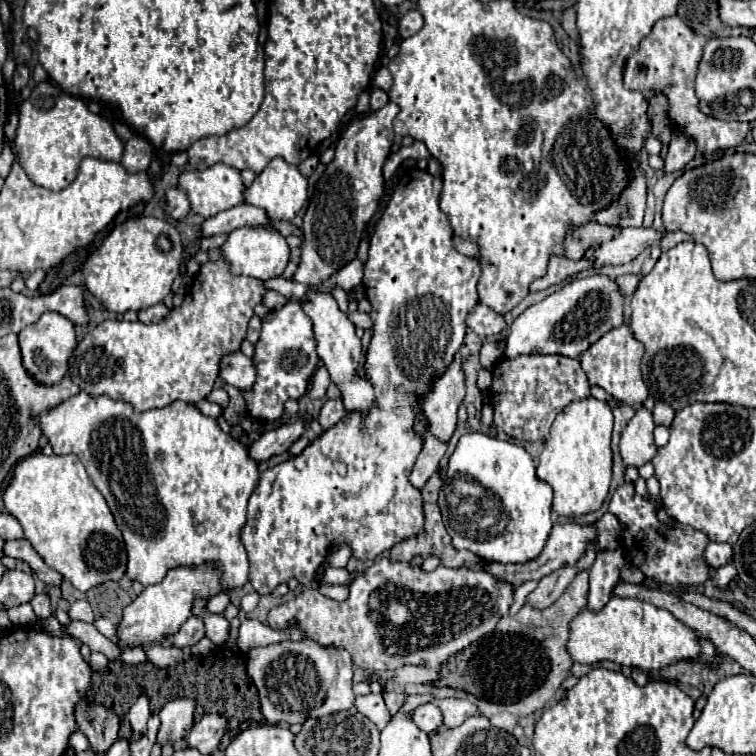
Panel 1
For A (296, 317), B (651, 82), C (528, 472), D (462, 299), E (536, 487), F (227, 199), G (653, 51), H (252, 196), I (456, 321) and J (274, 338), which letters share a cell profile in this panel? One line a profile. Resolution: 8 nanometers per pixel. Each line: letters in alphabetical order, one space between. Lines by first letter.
A J
B G
C E
D I
F
H

